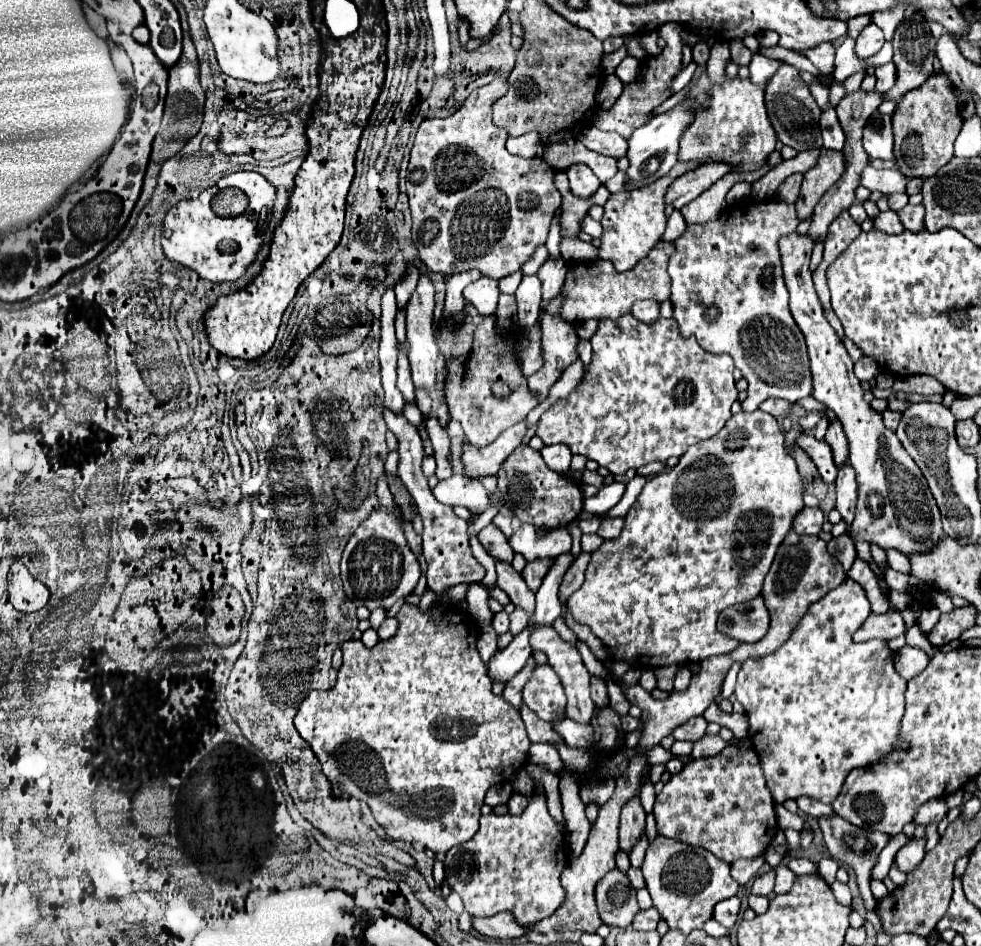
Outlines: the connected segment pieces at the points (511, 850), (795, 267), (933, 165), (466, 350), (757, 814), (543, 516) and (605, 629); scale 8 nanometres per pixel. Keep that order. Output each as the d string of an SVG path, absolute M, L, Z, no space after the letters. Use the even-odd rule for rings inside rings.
M536 795L528 803L526 811L518 817L512 815L482 815L478 833L462 843L460 847L452 847L446 853L444 869L446 869L446 883L454 889L470 915L474 917L492 917L500 911L510 911L518 925L530 927L544 917L550 917L560 903L564 901L564 889L560 887L560 871L568 863L568 849L566 849L566 833L558 829L554 819L548 813L546 797Z
M794 231L790 235L782 235L778 247L782 255L786 287L790 291L790 311L808 345L814 387L812 397L836 413L850 445L848 463L856 471L858 483L858 505L852 523L852 539L876 543L882 549L898 549L904 555L930 551L944 533L938 505L926 485L922 471L906 453L900 439L894 435L894 431L884 427L882 415L864 401L864 389L852 371L852 359L846 353L842 339L836 335L822 313L812 283L812 271L808 267L814 239L808 233L802 235Z
M934 73L924 87L910 91L898 101L896 113L892 115L894 127L894 157L900 173L906 179L920 177L928 179L936 175L944 163L954 155L954 141L964 125L960 115L958 99L950 89L950 81L942 73Z
M466 303L468 307L468 319L464 319L464 323L460 327L452 327L452 323L442 323L440 325L440 341L438 341L438 347L440 347L440 353L448 359L448 383L446 383L446 403L448 403L448 409L450 409L450 417L456 419L462 429L464 429L464 435L466 439L474 445L474 447L486 447L490 445L504 429L520 423L526 419L526 415L538 405L536 403L536 397L528 391L528 385L526 385L526 379L520 377L520 365L516 363L516 357L514 357L514 339L502 339L498 333L496 333L496 317L490 315L490 317L482 317L476 313L476 309ZM496 379L502 379L502 381L508 381L512 383L512 395L508 399L496 399L490 391L492 387L492 381Z
M740 739L738 745L728 743L722 753L710 759L708 757L692 759L684 765L680 773L672 775L672 779L656 795L656 803L654 803L654 819L656 819L658 835L688 845L704 847L706 851L710 851L712 855L716 855L726 863L732 863L740 857L752 859L766 851L766 847L772 843L774 833L778 831L778 821L776 821L772 795L764 783L760 757L752 749L752 743L748 741L750 739Z
M528 445L516 447L516 451L504 461L500 475L496 477L498 477L498 489L504 497L506 507L522 523L532 523L538 529L550 531L558 527L568 527L582 511L584 495L580 491L580 485L548 469L540 451L534 451Z
M740 411L738 415L734 415L728 425L714 435L712 439L704 441L704 443L696 443L692 445L678 461L678 465L670 471L658 473L652 479L648 479L648 483L644 485L642 493L636 497L634 505L630 507L630 511L624 517L624 529L620 533L620 537L604 541L594 553L592 559L588 563L586 569L586 581L584 585L570 595L568 599L568 609L572 611L574 619L578 623L584 623L592 629L592 633L604 643L604 647L610 649L610 655L614 657L614 661L626 661L630 665L644 665L644 663L654 663L654 667L662 667L662 665L680 665L680 663L700 663L706 657L714 657L714 655L724 655L734 651L740 643L732 641L730 637L722 635L716 631L716 619L718 615L734 605L734 603L744 603L754 599L756 595L760 595L762 591L762 581L764 575L768 573L776 549L782 543L782 539L786 537L786 533L792 527L792 519L796 515L796 511L800 511L800 507L804 507L802 503L802 479L798 473L798 467L794 463L794 459L790 457L790 453L784 447L784 435L780 431L778 421L764 413L764 411L754 411L754 413L744 413Z

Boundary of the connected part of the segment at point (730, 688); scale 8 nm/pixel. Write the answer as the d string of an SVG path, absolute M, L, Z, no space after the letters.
M734 662L730 671L728 671L726 675L726 679L724 680L722 691L721 691L721 699L727 700L734 693L737 675L741 669L741 664L738 662Z

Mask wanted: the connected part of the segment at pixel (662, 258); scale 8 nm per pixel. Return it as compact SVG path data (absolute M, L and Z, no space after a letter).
M658 243L650 255L638 263L634 269L618 273L612 263L608 261L590 261L574 265L568 271L564 289L566 299L562 305L562 319L576 321L576 317L586 319L618 319L620 315L628 313L632 303L638 299L654 299L658 303L666 301L670 297L670 279L668 279L668 259L674 251L674 243Z

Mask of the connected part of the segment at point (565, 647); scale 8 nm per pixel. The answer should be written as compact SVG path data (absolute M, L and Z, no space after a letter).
M534 625L534 627L532 627L532 633L530 633L530 647L532 647L534 651L546 653L548 663L552 663L552 669L558 671L560 681L564 683L566 697L568 697L568 707L566 707L568 717L574 719L574 721L578 721L578 723L590 723L596 705L594 705L594 701L592 701L592 697L590 697L590 673L588 673L588 669L584 667L578 649L572 647L570 643L566 643L566 641L554 631L552 625L538 625L538 627Z

